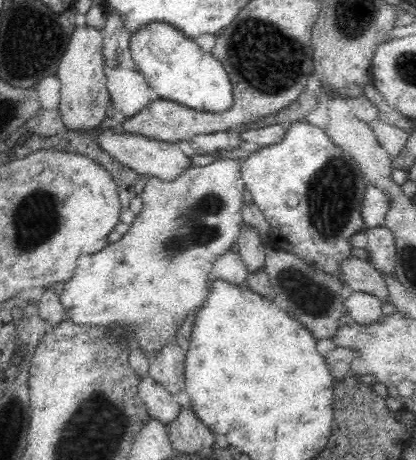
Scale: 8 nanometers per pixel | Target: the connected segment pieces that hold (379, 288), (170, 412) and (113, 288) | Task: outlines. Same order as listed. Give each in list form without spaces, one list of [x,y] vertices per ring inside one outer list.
[[[348,258],[342,268],[342,281],[347,283],[349,292],[373,294],[382,303],[389,300],[384,276],[370,262],[358,258]]]
[[[150,375],[139,378],[138,392],[152,419],[168,426],[172,420],[178,418],[180,405],[174,401],[172,393],[158,384]]]
[[[243,158],[240,159],[217,159],[211,164],[201,167],[190,167],[184,170],[182,174],[178,174],[178,178],[174,178],[174,182],[164,182],[156,177],[151,177],[147,182],[144,191],[141,193],[141,200],[143,208],[141,212],[134,218],[130,224],[130,230],[118,242],[106,245],[102,251],[96,254],[82,254],[78,258],[74,274],[72,278],[65,283],[63,290],[59,293],[60,302],[65,308],[67,318],[78,325],[92,325],[92,326],[110,326],[120,325],[125,332],[129,332],[129,340],[133,340],[137,347],[146,354],[151,360],[158,352],[173,341],[177,336],[177,331],[180,330],[182,322],[186,320],[186,316],[199,306],[203,306],[205,298],[208,294],[209,287],[207,286],[207,278],[209,270],[212,268],[214,261],[220,254],[224,254],[230,250],[230,246],[236,242],[240,228],[242,228],[243,216],[242,206],[244,202],[241,180],[241,164]]]

